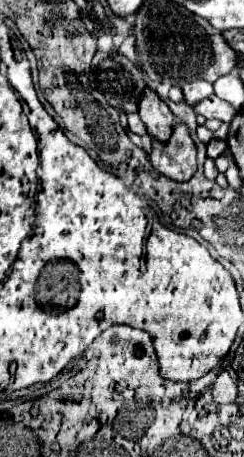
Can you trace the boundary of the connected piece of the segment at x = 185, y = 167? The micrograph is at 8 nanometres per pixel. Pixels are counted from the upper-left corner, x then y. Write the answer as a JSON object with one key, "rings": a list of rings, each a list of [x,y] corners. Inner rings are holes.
{"rings":[[[185,122],[175,124],[171,140],[167,144],[159,144],[159,140],[151,140],[151,146],[153,146],[153,150],[149,154],[149,160],[151,160],[153,168],[159,170],[161,174],[165,174],[167,178],[177,180],[177,182],[185,182],[197,172],[197,148],[195,148],[195,142],[193,142]]]}

